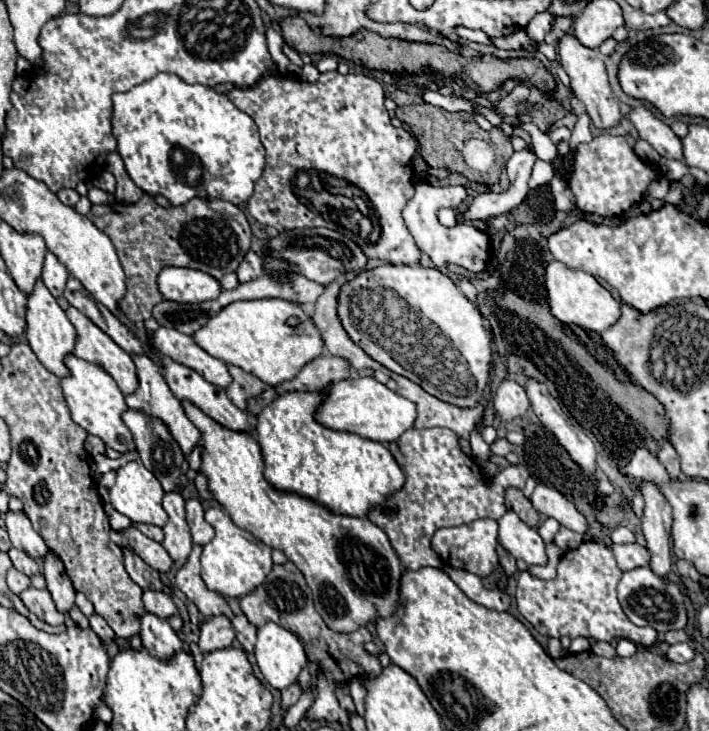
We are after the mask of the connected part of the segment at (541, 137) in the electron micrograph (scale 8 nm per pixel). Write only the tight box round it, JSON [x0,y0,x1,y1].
[531,134,557,162]

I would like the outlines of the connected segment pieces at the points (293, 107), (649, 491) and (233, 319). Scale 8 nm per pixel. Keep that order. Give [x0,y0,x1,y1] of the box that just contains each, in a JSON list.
[[227,72,421,264],[641,482,671,578],[193,298,325,386]]

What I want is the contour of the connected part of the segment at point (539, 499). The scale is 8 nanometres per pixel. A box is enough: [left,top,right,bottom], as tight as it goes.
[531,484,587,534]

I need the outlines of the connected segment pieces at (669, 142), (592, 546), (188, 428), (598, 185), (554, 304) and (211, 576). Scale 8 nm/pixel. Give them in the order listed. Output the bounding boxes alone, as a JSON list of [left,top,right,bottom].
[[629,108,683,160],[517,542,659,648],[125,354,201,456],[569,134,655,216],[547,262,621,332],[201,508,271,598]]

